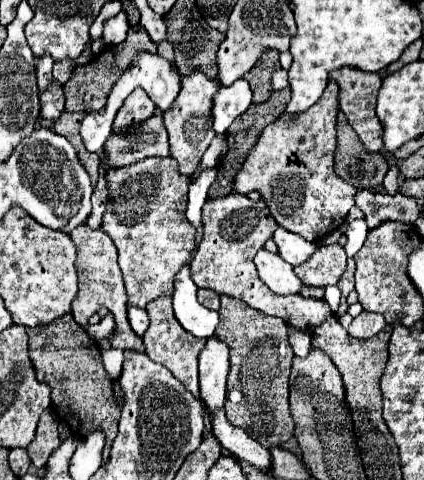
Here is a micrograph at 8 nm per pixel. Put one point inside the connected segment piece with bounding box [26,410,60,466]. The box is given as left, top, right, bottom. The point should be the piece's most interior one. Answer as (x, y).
(46, 439)

